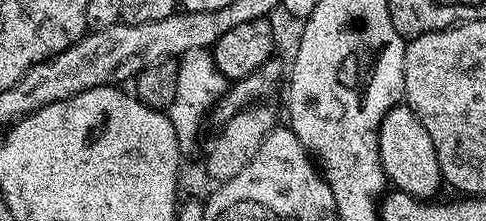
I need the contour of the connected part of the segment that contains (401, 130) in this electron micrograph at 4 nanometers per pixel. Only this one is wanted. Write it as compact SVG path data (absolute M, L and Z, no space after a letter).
M399 106L388 110L388 114L383 118L382 125L378 131L378 149L380 150L380 162L386 175L387 181L397 191L407 192L409 196L414 196L418 200L429 201L438 192L438 187L443 187L444 181L440 162L436 162L436 146L432 146L432 138L428 138L428 130L416 118L416 114L409 106Z

